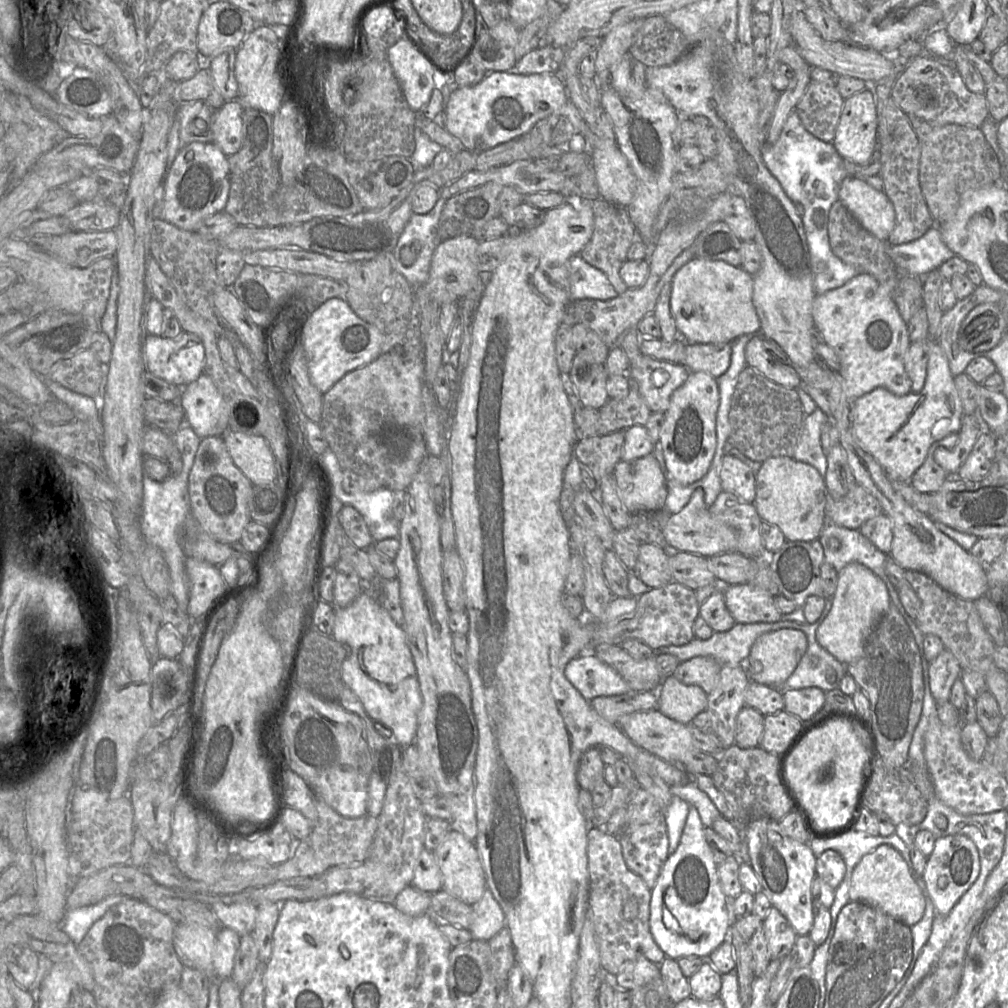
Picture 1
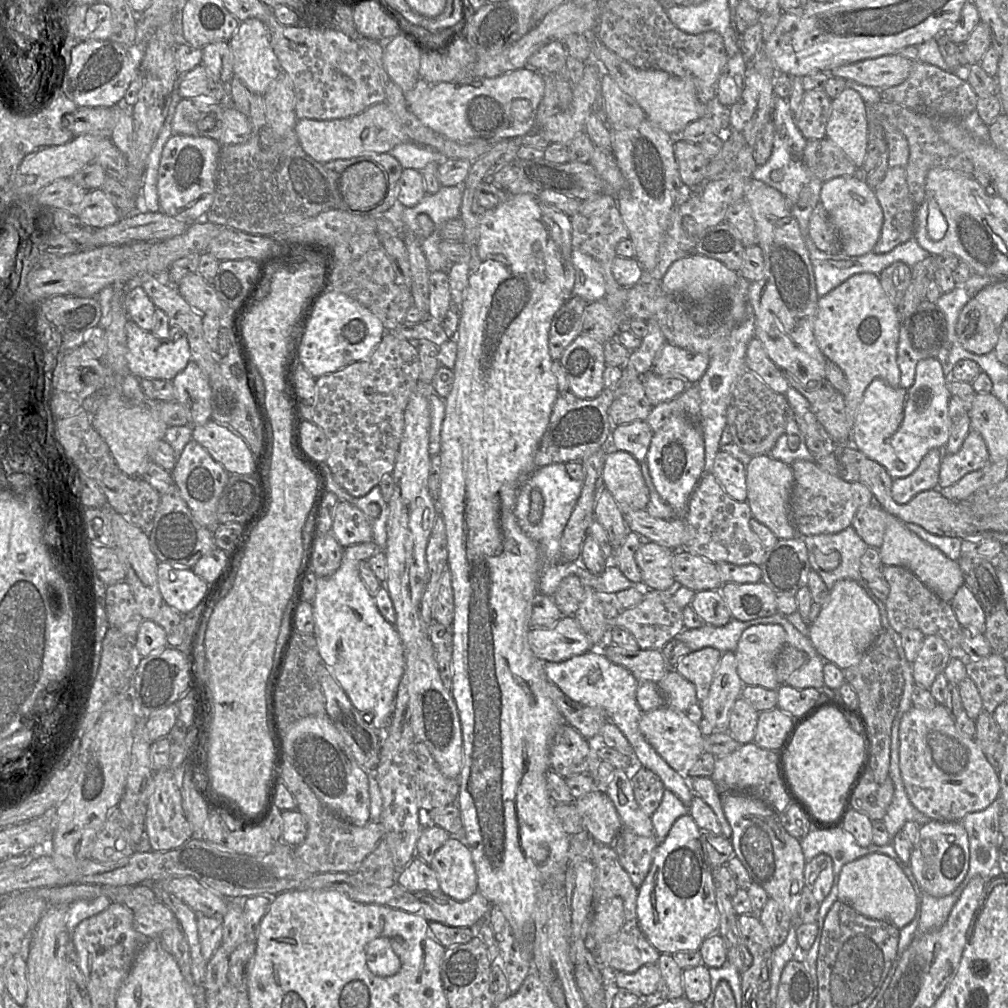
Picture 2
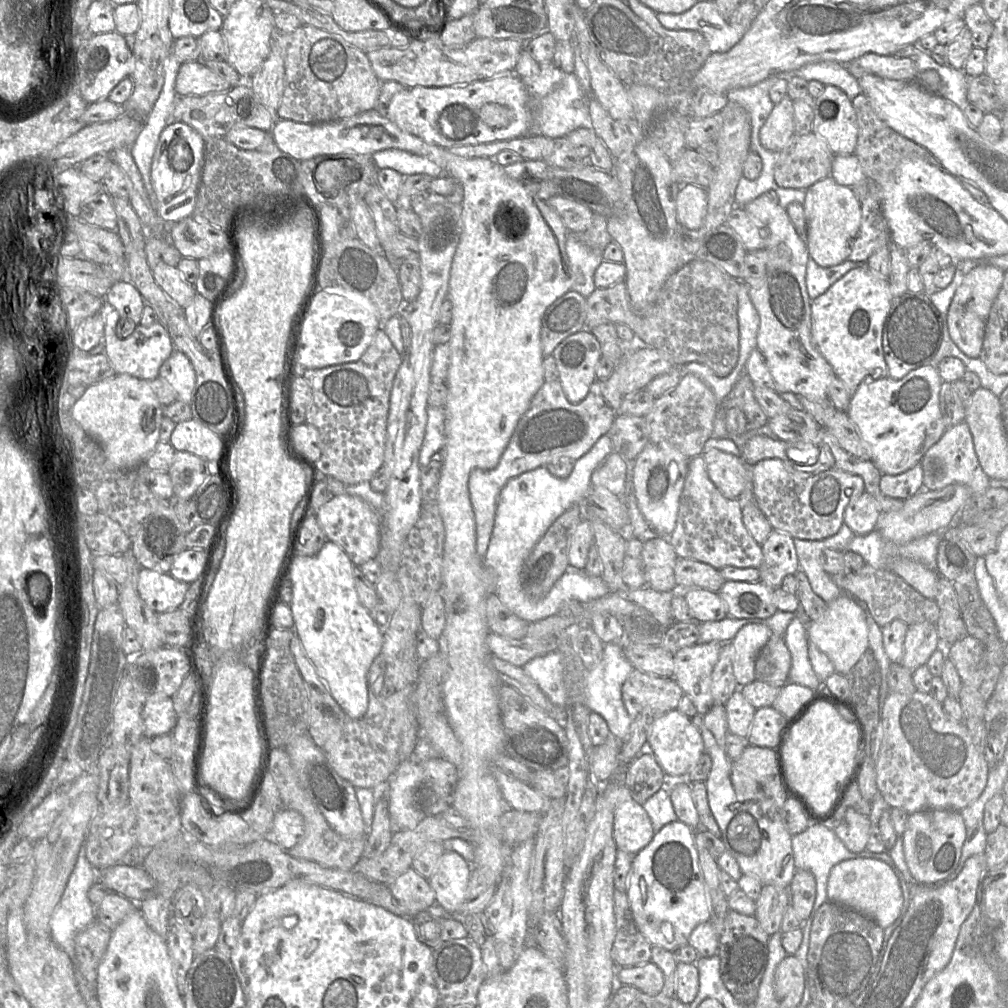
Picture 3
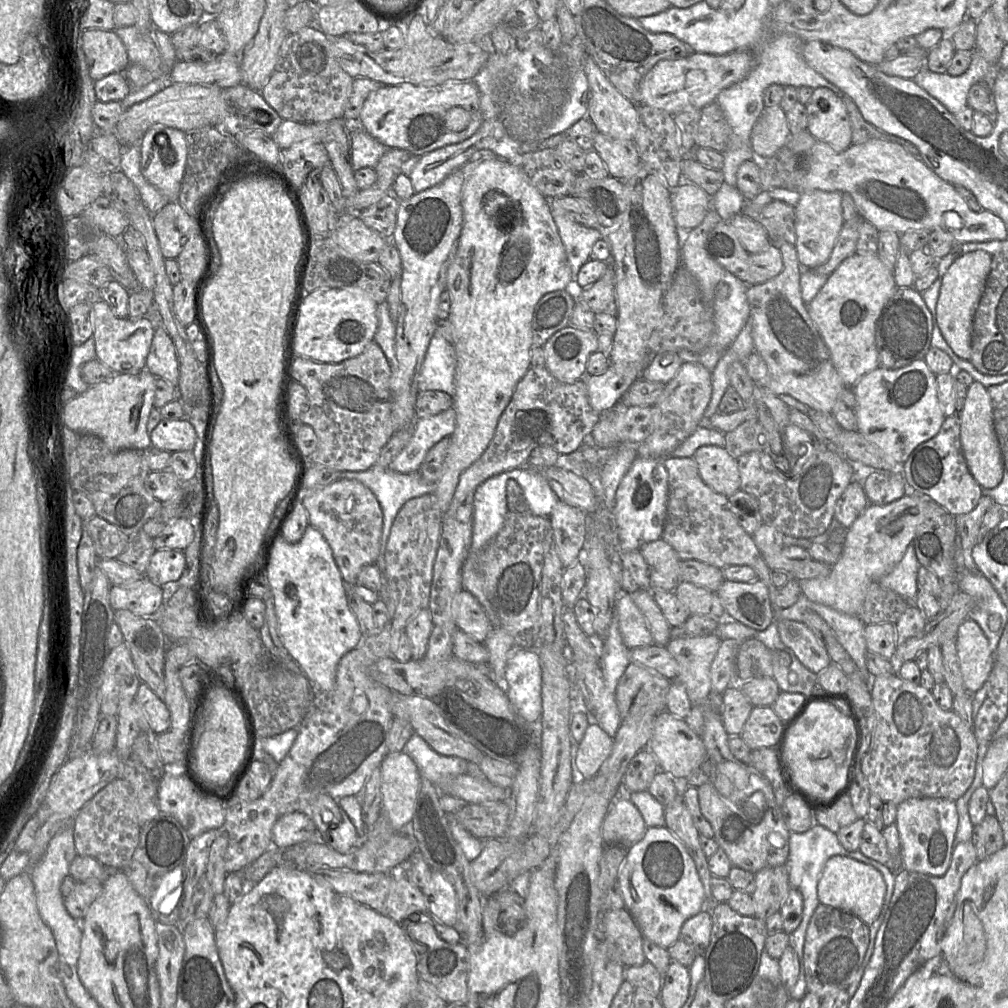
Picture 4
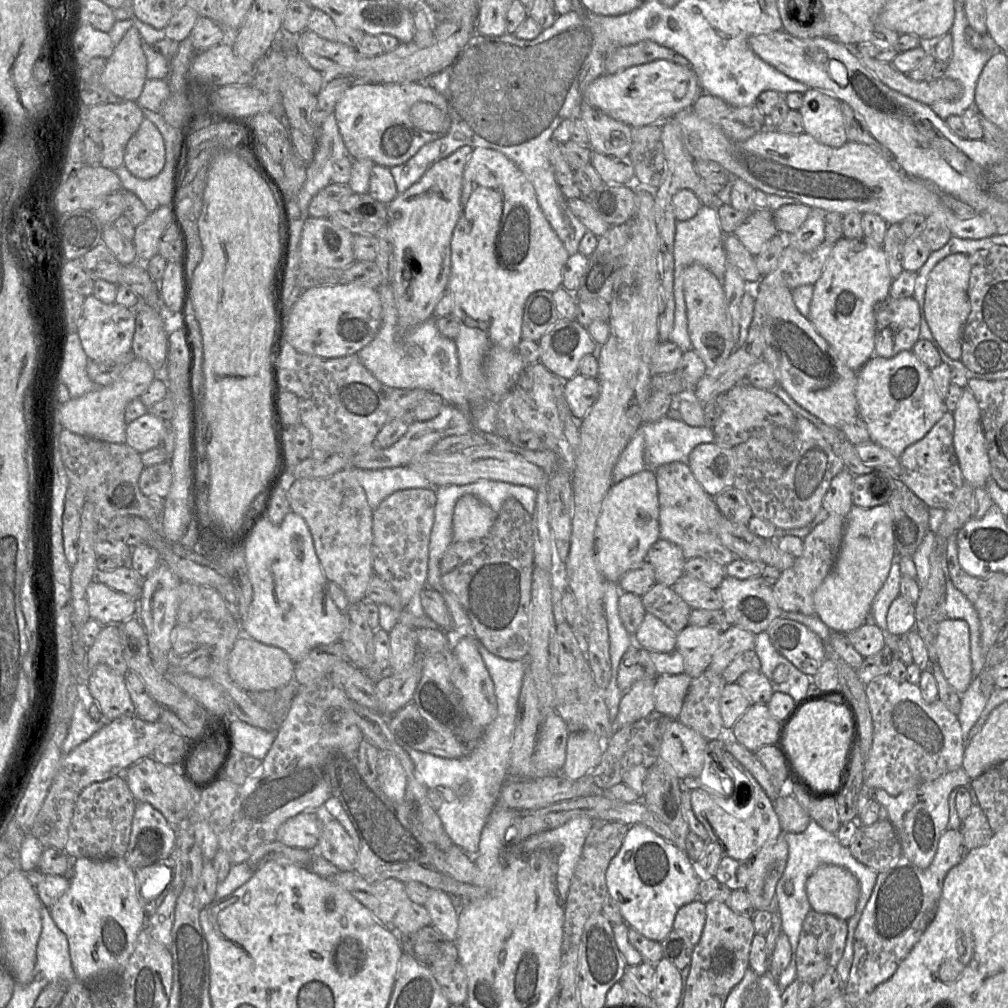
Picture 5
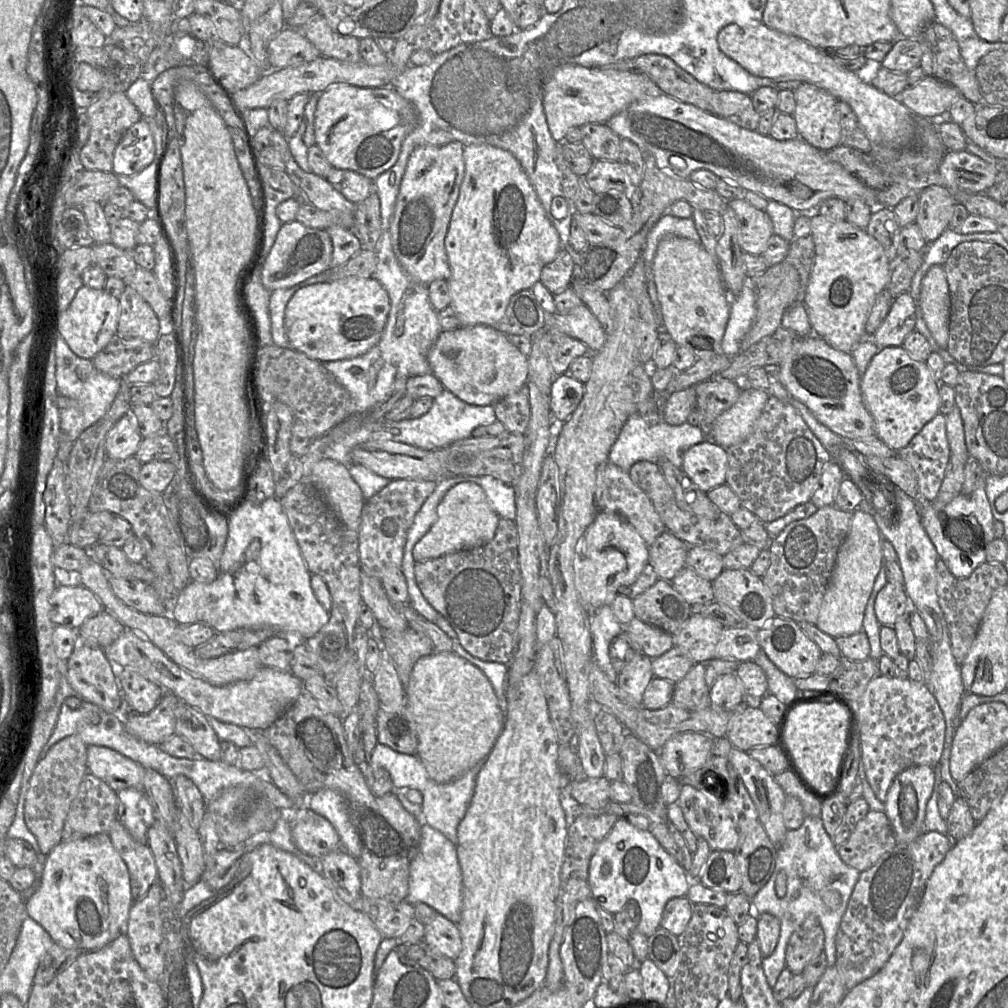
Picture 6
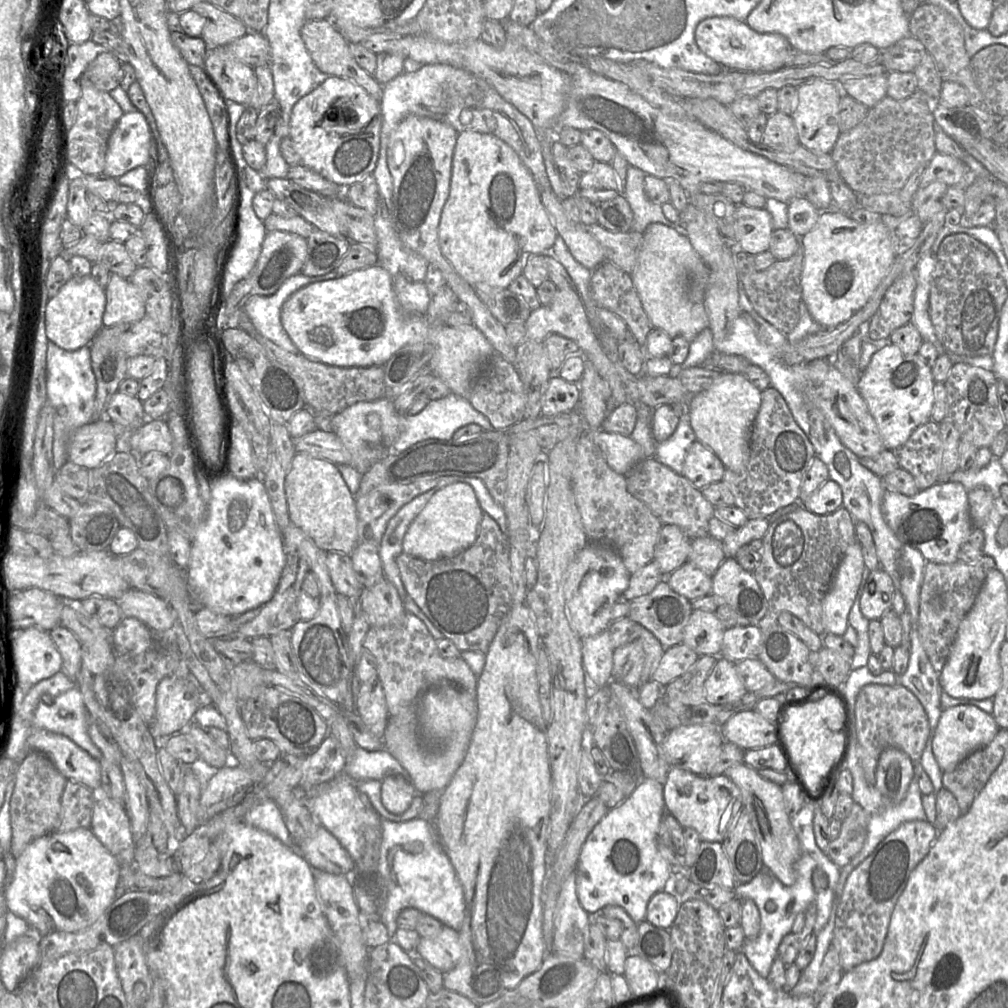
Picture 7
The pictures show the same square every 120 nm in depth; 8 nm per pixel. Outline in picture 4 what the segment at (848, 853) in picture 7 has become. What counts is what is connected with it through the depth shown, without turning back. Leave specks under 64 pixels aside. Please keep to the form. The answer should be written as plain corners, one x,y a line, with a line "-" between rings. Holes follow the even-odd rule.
866,822
864,825
858,850
893,872
900,870
902,860
893,859
888,852
882,831
875,828
870,822

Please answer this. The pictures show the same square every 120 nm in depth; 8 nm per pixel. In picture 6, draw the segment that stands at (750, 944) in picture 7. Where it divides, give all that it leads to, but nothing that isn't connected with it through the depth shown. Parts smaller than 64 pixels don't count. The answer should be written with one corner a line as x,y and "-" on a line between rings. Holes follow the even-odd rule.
806,816
800,828
787,830
778,847
774,873
765,886
751,898
757,914
769,913
780,921
780,935
773,953
763,957
762,967
772,988
786,967
785,953
791,935
801,929
809,915
816,915
824,931
824,954
828,966
836,964
836,936
848,901
860,872
846,865
837,853
833,839
824,829
821,818

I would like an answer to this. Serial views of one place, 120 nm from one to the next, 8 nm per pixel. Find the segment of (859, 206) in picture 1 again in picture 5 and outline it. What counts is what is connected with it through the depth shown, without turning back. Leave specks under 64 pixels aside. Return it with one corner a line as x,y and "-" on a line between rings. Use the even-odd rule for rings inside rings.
811,208
802,225
786,236
786,242
800,252
814,251
825,238
825,215
822,209

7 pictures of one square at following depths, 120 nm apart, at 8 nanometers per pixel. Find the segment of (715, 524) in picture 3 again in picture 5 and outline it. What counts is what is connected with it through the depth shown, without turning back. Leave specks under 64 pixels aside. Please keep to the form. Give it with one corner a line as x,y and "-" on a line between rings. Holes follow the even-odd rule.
671,462
655,470
659,500
660,538
677,545
686,560
701,557
726,566
738,557
726,548
710,528
705,514
714,498
709,496
693,476
686,463

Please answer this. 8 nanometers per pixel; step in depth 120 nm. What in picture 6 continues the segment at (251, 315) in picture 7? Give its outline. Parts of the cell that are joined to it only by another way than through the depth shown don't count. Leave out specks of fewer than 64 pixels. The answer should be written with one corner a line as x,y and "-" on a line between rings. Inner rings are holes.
318,274
290,288
279,289
271,292
269,299
269,317
273,344
282,348
292,348
285,330
285,309
287,303
300,288
326,281
326,274

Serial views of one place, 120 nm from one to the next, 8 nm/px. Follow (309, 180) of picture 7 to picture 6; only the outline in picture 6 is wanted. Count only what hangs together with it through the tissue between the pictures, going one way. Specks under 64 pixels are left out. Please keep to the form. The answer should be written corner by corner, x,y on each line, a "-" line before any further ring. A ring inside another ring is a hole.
334,169
325,179
354,204
363,201
375,191
372,179
351,170

